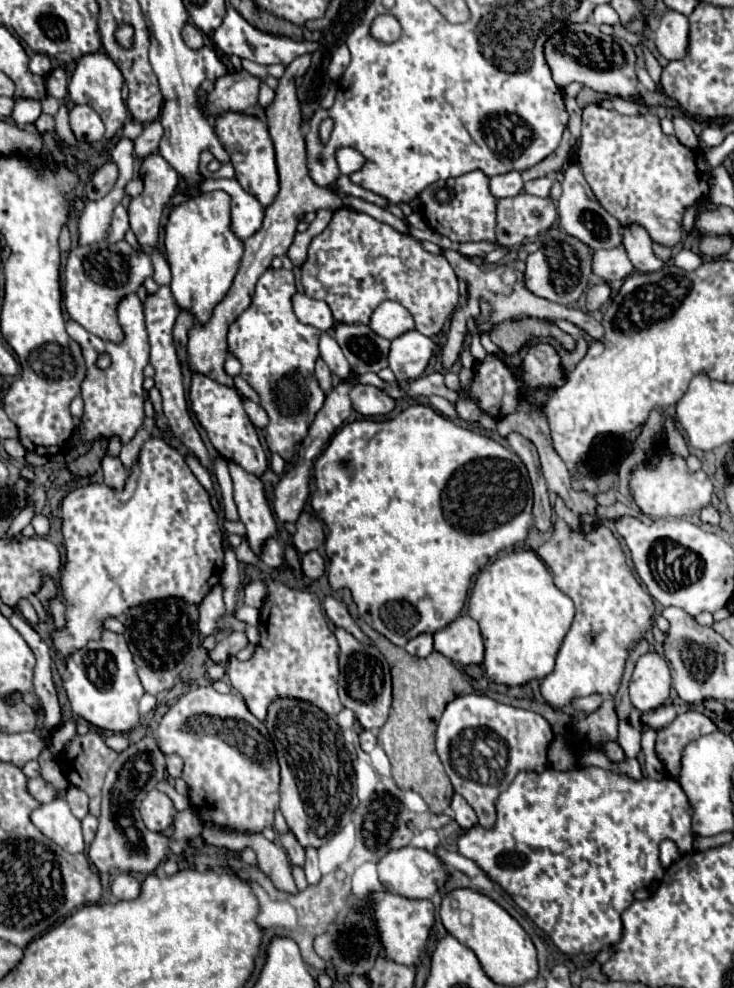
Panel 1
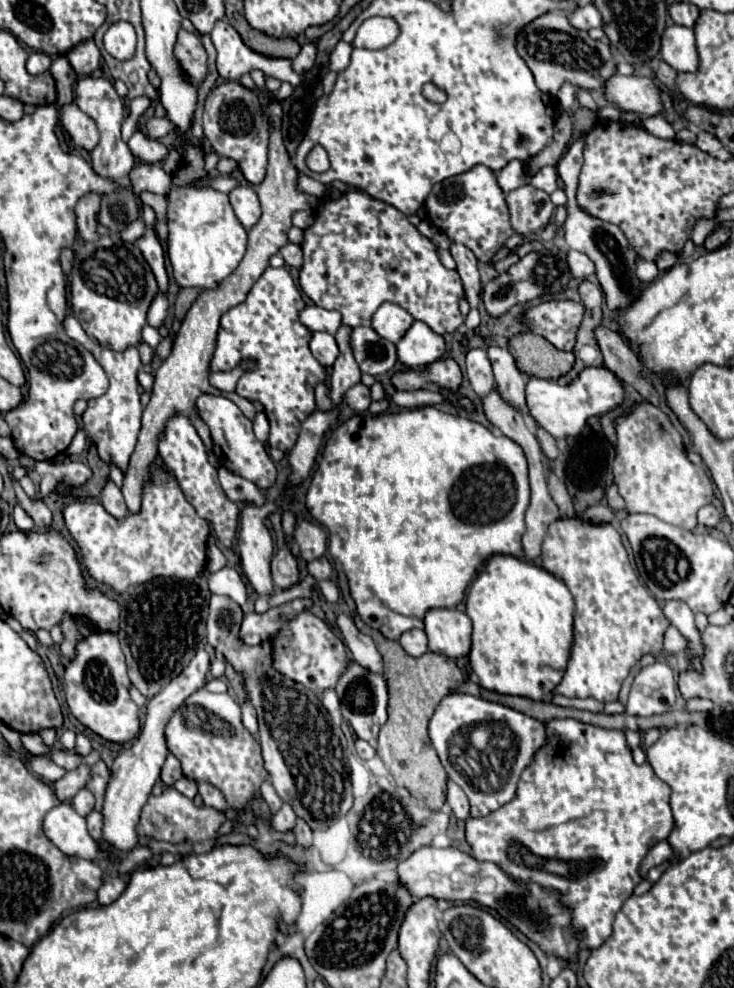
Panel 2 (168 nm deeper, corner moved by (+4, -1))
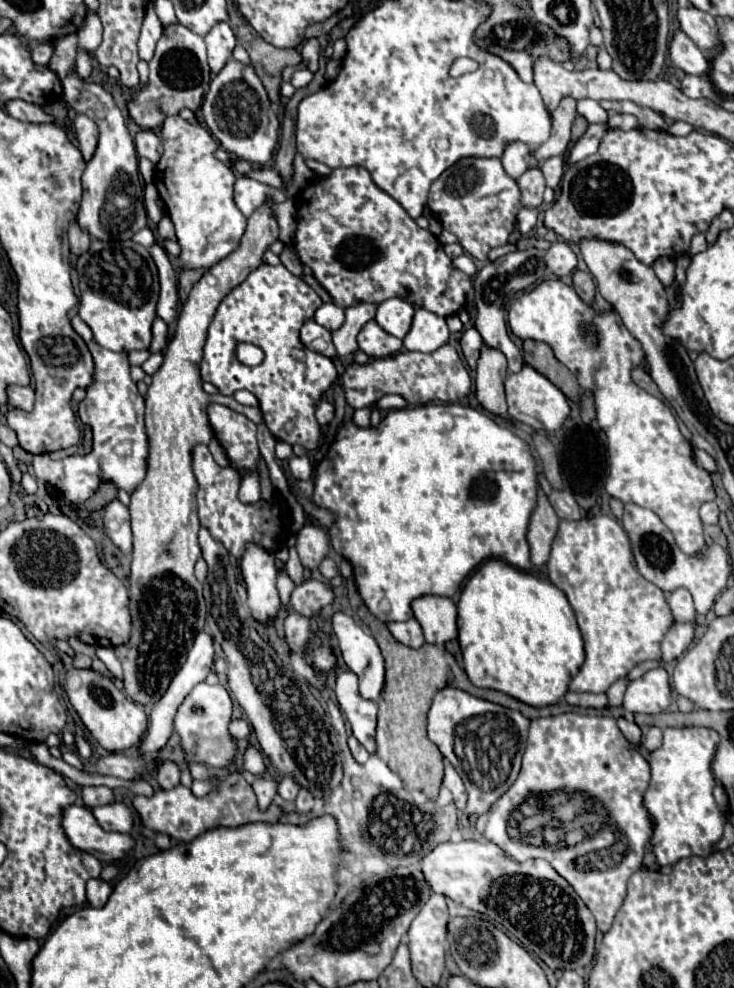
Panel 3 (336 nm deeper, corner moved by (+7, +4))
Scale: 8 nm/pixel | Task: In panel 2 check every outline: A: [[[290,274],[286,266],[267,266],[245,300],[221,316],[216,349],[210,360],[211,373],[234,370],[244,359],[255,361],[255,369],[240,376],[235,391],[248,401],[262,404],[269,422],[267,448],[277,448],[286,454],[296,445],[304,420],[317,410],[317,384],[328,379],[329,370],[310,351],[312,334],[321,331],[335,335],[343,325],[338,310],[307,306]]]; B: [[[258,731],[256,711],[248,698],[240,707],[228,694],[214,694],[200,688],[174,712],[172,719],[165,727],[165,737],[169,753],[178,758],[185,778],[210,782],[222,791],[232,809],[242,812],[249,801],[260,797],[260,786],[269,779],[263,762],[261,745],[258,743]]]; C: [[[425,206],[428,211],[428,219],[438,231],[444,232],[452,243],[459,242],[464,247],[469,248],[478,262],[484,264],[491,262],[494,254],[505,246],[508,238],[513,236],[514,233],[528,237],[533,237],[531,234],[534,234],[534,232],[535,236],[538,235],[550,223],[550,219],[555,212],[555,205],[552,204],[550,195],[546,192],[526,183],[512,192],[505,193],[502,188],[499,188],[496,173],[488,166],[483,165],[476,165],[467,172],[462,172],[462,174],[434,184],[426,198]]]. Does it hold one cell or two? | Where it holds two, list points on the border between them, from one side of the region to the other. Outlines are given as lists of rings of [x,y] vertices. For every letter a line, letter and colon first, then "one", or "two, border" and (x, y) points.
A: two, border (306, 305), (299, 312), (298, 317), (312, 333)
B: two, border (241, 707), (241, 723), (256, 738)
C: two, border (507, 193), (505, 201), (509, 212), (510, 226), (515, 232)

